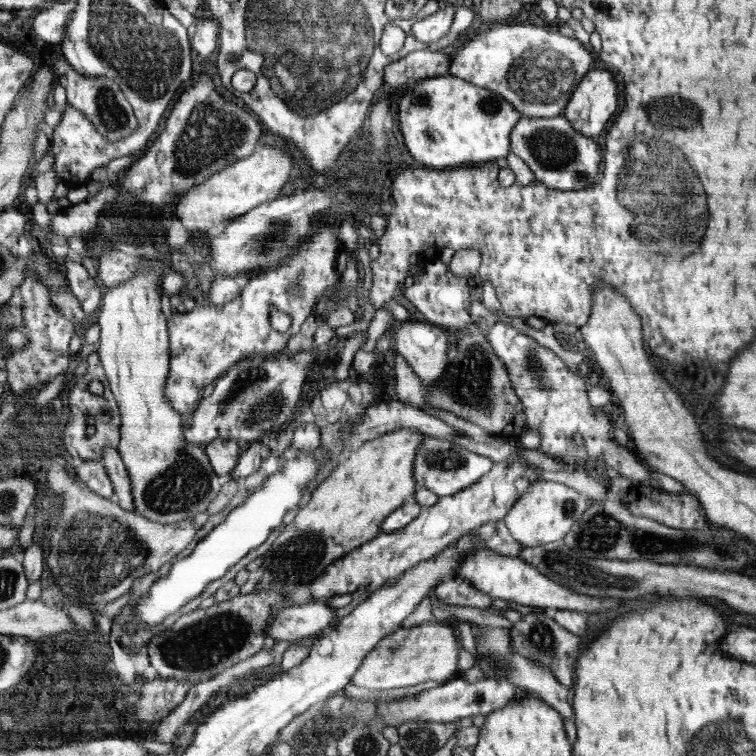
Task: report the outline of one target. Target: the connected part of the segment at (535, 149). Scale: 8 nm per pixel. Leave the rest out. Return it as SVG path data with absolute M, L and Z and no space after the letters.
M565 116L526 117L518 121L512 133L514 154L529 166L535 181L554 190L575 191L589 188L601 176L600 163L604 160L604 149L594 140L585 138L574 130Z

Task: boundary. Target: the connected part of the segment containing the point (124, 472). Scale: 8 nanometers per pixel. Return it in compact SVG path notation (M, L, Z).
M106 446L105 453L102 454L103 466L110 477L116 496L118 497L118 507L122 507L126 511L137 513L134 503L134 494L132 493L132 482L128 469L120 457L120 453L116 448L108 448Z

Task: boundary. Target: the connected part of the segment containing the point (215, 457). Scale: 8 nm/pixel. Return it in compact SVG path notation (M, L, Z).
M217 439L205 445L204 450L213 469L223 479L231 474L242 453L240 442L234 439Z

